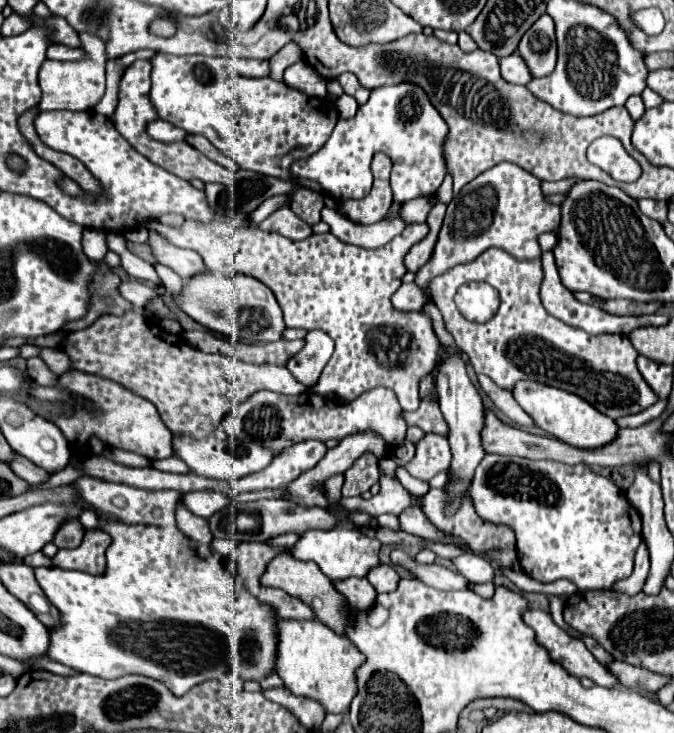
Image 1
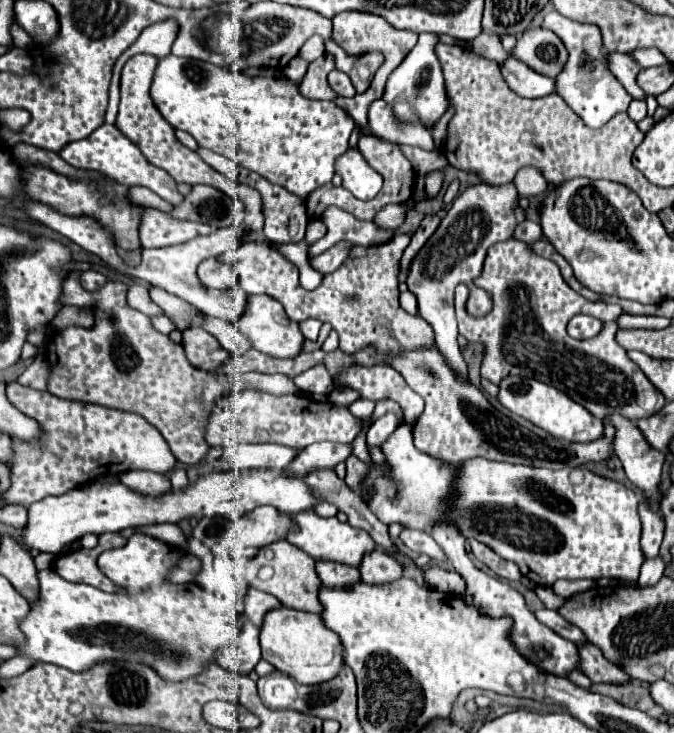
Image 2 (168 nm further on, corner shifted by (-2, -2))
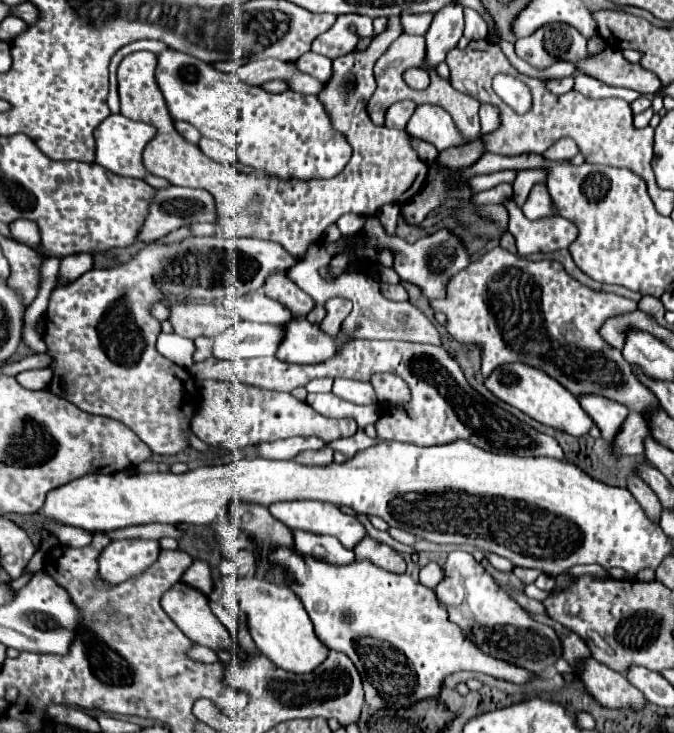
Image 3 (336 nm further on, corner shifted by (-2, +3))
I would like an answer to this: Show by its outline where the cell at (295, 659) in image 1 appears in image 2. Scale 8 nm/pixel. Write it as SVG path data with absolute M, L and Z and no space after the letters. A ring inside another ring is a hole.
M279 606L279 610L269 610L269 614L263 618L259 640L261 640L261 658L267 660L269 664L273 664L275 670L295 678L299 684L319 684L319 682L331 680L337 676L337 672L341 670L341 664L343 664L343 646L339 644L337 634L323 626L319 614L293 610L293 608L285 608L285 606Z

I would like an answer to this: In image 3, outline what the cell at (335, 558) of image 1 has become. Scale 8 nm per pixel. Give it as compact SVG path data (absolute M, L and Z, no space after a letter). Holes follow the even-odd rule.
M321 501L275 503L269 511L293 531L301 529L315 535L333 535L347 549L355 549L355 545L367 535L365 527L353 515L345 515L337 505L323 505Z

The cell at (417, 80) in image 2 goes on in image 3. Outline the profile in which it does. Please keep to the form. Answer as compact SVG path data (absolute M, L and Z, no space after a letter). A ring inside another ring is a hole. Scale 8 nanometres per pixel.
M447 5L447 9L441 9L425 33L425 61L421 65L423 71L435 69L439 63L445 61L445 55L449 49L458 47L465 49L469 41L463 36L463 7L461 5Z

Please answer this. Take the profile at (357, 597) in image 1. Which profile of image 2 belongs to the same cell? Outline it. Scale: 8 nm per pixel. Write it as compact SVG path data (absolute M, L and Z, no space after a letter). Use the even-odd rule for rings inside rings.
M315 560L315 572L321 578L321 584L327 588L349 588L359 582L359 570L355 566L343 566L339 562Z

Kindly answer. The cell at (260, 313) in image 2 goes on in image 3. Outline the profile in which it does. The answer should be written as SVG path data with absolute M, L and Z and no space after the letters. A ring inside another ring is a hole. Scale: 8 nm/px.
M291 319L285 323L285 337L275 353L277 359L287 363L319 363L335 353L335 339L327 337L319 325L311 325L307 319Z

